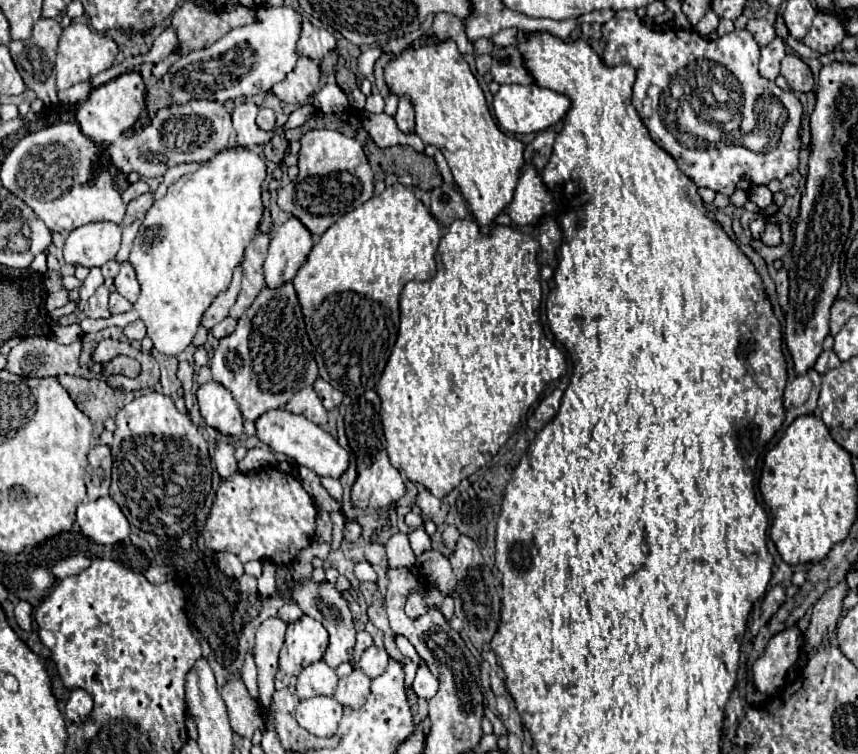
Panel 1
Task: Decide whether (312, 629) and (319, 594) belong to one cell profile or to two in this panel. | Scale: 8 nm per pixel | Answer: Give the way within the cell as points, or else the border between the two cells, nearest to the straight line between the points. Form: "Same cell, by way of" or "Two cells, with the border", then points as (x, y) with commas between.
Two cells, with the border (303, 615), (318, 619), (328, 631), (329, 646), (324, 654), (324, 659)

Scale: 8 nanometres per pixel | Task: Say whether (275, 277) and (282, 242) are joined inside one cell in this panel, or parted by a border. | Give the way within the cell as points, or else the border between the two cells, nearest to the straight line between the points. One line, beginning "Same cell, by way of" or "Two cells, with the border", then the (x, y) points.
Same cell, by way of (274, 276)

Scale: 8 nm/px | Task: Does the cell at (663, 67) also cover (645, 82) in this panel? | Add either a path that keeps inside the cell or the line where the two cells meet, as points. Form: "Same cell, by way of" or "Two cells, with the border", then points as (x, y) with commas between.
Same cell, by way of (649, 67)

